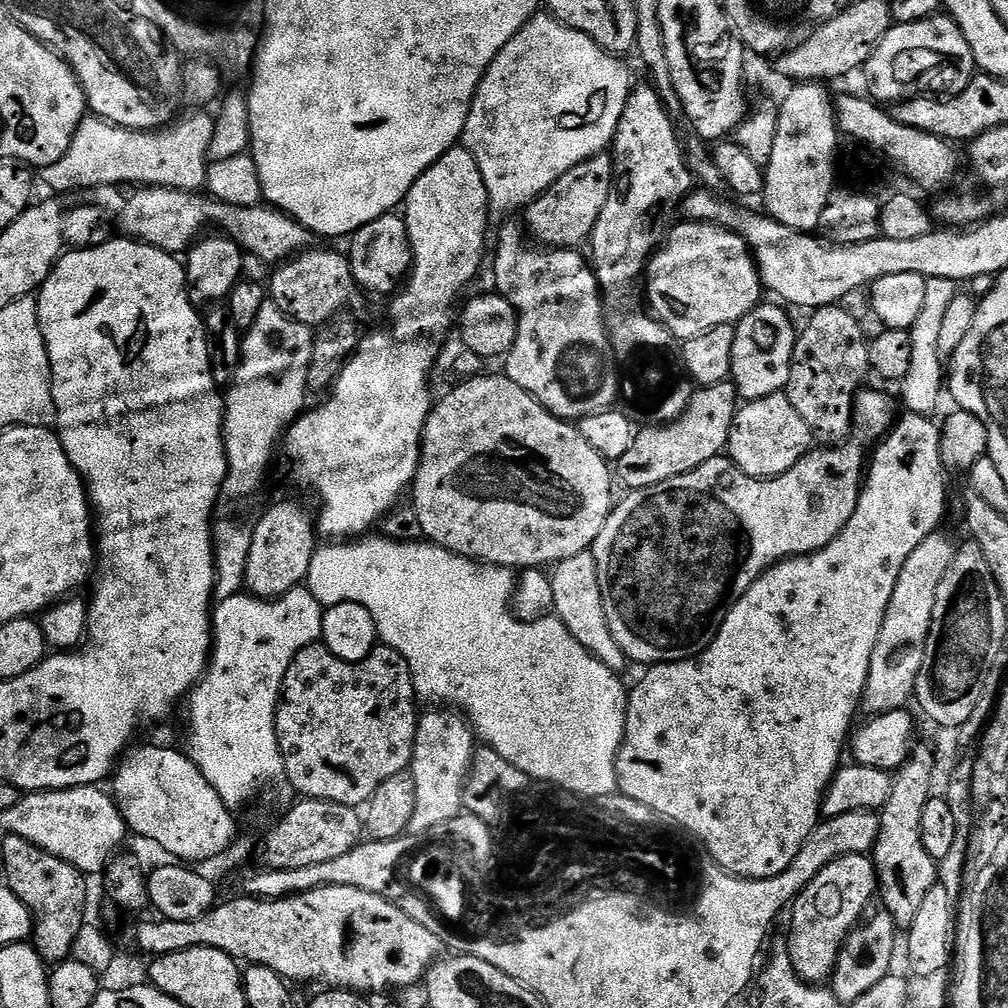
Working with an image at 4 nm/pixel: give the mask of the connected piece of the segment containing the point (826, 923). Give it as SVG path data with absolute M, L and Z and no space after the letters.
M867 855L843 856L826 870L819 872L800 892L795 900L791 901L792 933L788 936L786 950L790 954L792 969L797 972L805 984L820 986L831 977L836 968L836 959L840 953L840 947L844 945L844 939L852 933L853 928L865 919L869 911L868 899L875 897L878 892L876 883L876 868Z

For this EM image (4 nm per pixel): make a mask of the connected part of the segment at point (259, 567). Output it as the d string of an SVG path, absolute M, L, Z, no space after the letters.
M284 500L274 505L252 528L250 558L246 558L245 589L261 600L274 600L301 587L307 581L317 547L318 528L313 513L311 516L296 500Z

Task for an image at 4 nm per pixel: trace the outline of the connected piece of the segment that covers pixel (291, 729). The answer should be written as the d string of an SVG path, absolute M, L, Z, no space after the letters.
M317 642L298 650L298 654L290 662L290 670L286 670L284 682L280 689L280 704L276 708L276 733L278 734L278 746L282 750L284 759L284 774L287 783L292 783L292 788L299 795L307 799L325 800L326 802L344 803L353 806L367 805L369 798L386 782L386 778L394 778L394 774L409 771L412 763L412 751L416 741L416 721L418 719L418 701L414 682L410 674L410 666L398 650L387 646L377 646L362 662L346 662L334 654L323 642Z

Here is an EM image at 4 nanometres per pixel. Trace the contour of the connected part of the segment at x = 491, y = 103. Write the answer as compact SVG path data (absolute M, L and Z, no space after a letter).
M551 14L533 16L526 22L526 26L522 26L522 30L518 30L518 34L514 34L514 38L510 38L510 42L506 42L506 46L502 46L502 50L496 55L494 62L490 62L490 66L474 94L474 102L470 106L470 114L466 118L462 137L462 147L469 152L478 166L482 191L488 195L488 207L493 213L516 214L512 212L518 211L519 208L520 211L527 209L528 205L533 200L537 200L547 188L554 186L554 182L558 182L558 178L562 178L562 174L566 174L566 170L578 166L578 162L588 160L591 156L601 155L611 145L612 135L616 132L618 122L622 118L622 110L628 101L628 93L634 87L634 79L632 80L627 66L620 60L623 59L619 55L599 48L586 34L566 26Z

